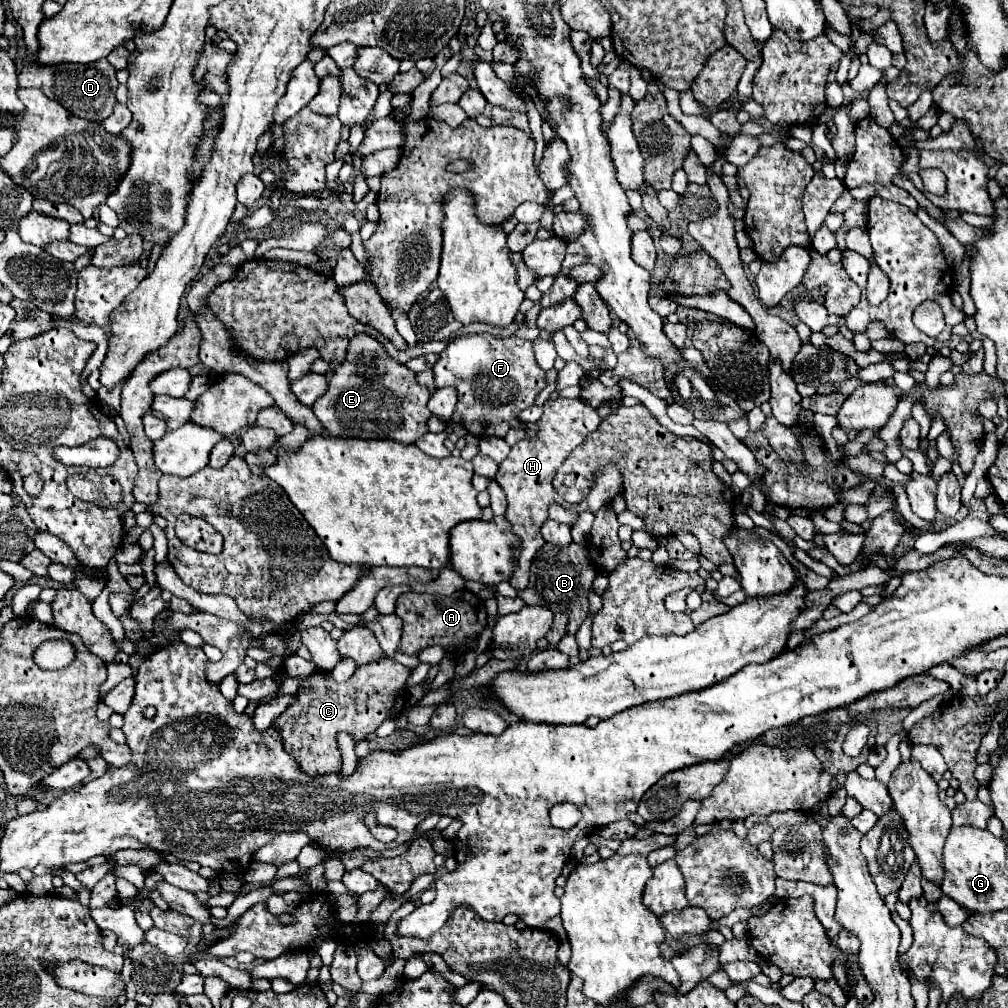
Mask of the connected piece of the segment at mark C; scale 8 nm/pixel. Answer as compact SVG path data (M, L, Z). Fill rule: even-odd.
M386 657L356 667L354 675L344 683L336 683L330 671L318 671L300 679L296 701L274 719L272 727L278 731L284 751L296 759L298 767L306 775L338 773L342 767L338 733L346 731L352 735L354 743L360 743L368 739L368 735L374 733L382 721L390 719L392 711L394 717L396 711L397 716L402 713L407 694L400 692L407 692L408 675L410 669Z

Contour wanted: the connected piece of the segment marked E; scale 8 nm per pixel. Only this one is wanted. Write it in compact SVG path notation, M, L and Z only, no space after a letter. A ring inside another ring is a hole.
M358 348L362 357L374 358L374 375L364 375L356 365L342 363L334 369L330 377L328 391L314 403L312 411L332 437L350 437L350 439L394 439L404 445L416 443L428 429L428 409L426 403L430 393L426 387L414 381L414 373L402 363L373 352L373 348Z

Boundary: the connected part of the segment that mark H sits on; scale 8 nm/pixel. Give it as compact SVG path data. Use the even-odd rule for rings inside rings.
M558 397L554 401L546 401L542 409L544 409L542 419L536 423L536 427L538 427L536 429L536 439L516 443L512 447L510 455L498 465L498 473L494 477L496 483L504 489L506 497L508 497L506 517L510 519L512 529L516 531L516 535L520 535L520 539L522 539L522 553L518 557L520 567L516 569L516 575L510 579L510 585L518 591L528 587L532 559L534 559L536 551L544 545L542 535L540 535L540 525L548 519L550 503L556 501L562 507L566 505L566 501L560 499L560 496L552 487L552 479L554 479L558 467L570 455L570 451L574 447L578 447L590 431L596 431L598 423L600 423L600 415L596 413L596 409L590 407L582 399Z

